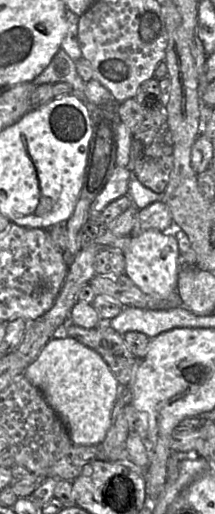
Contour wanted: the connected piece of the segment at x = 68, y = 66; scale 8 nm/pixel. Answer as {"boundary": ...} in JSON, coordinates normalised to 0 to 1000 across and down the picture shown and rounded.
{"boundary":[[[288,93],[260,103],[219,132],[149,158],[167,167],[270,160],[326,163],[340,173],[335,185],[372,193],[423,220],[433,206],[447,204],[423,202],[400,191],[400,160],[367,148],[349,119]]]}

